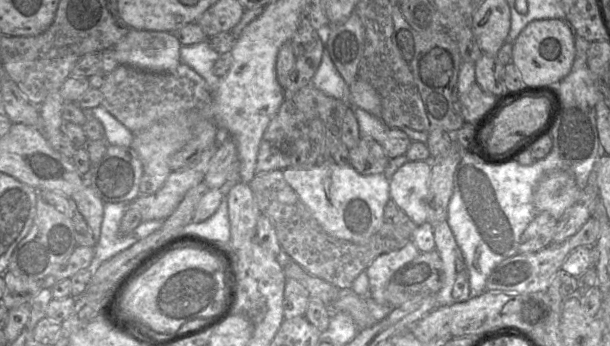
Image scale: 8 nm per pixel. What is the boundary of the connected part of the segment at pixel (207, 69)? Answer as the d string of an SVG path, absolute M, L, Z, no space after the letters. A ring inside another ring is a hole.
M204 41L193 45L182 45L180 63L186 64L203 77L213 90L216 90L220 78L213 73L213 66L220 57L208 43Z

